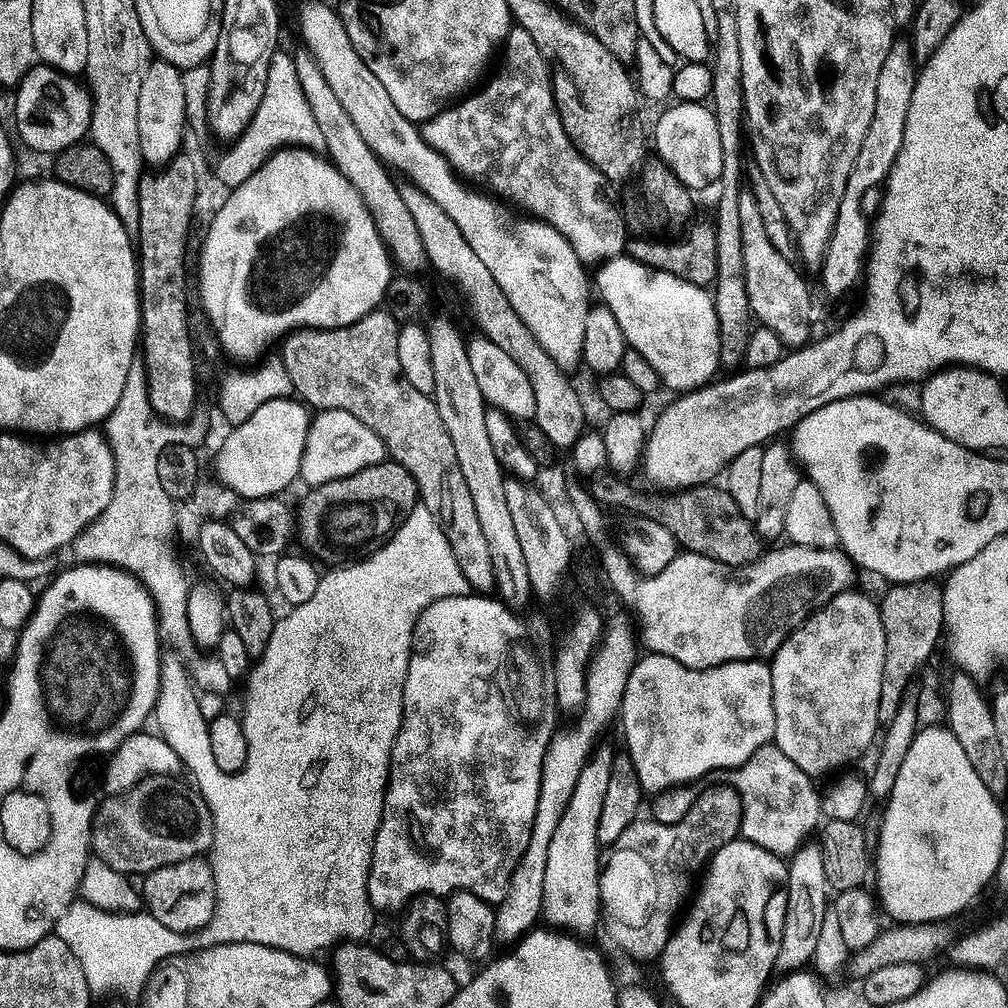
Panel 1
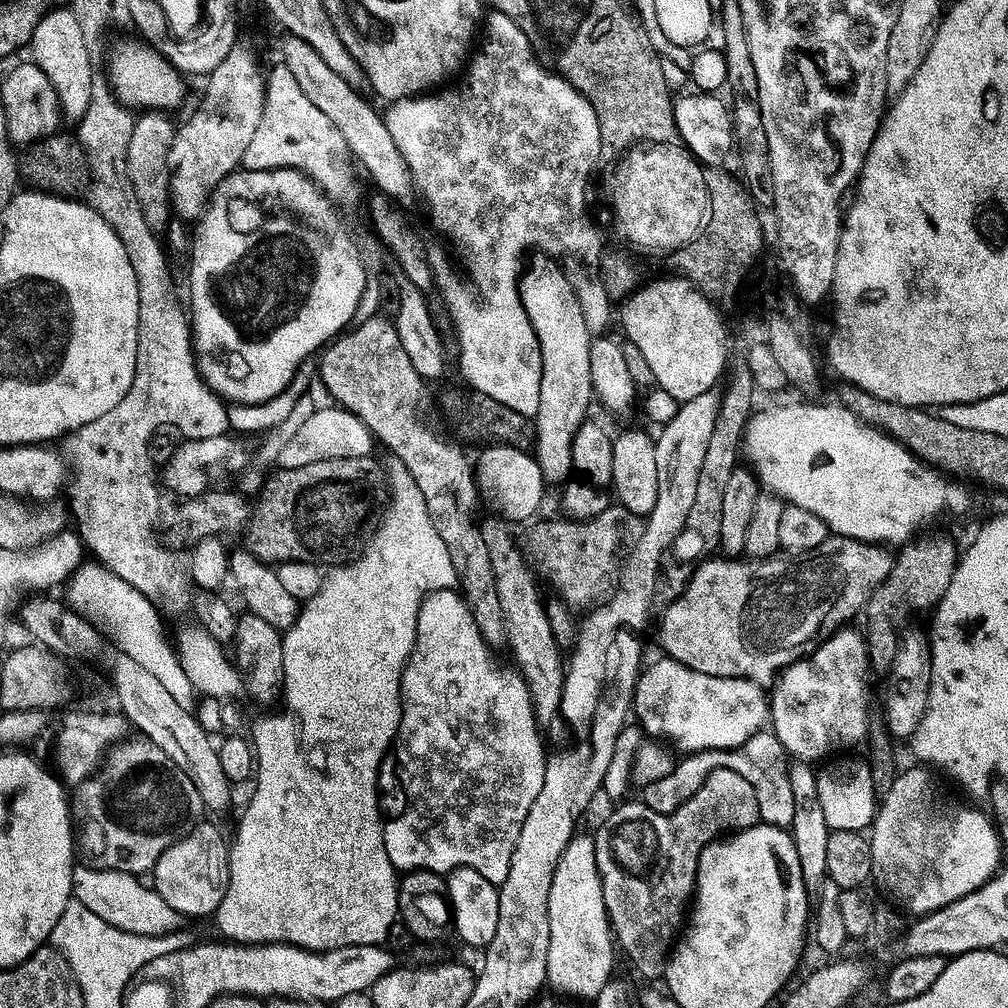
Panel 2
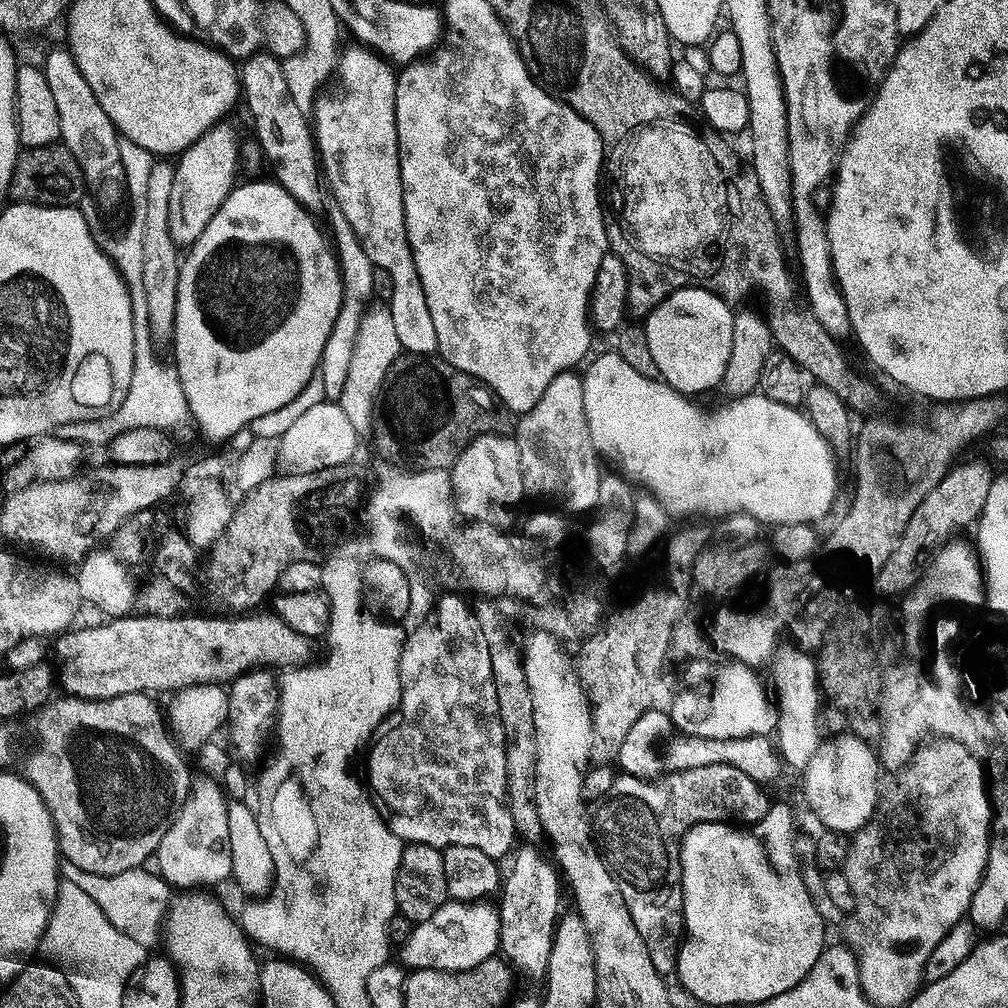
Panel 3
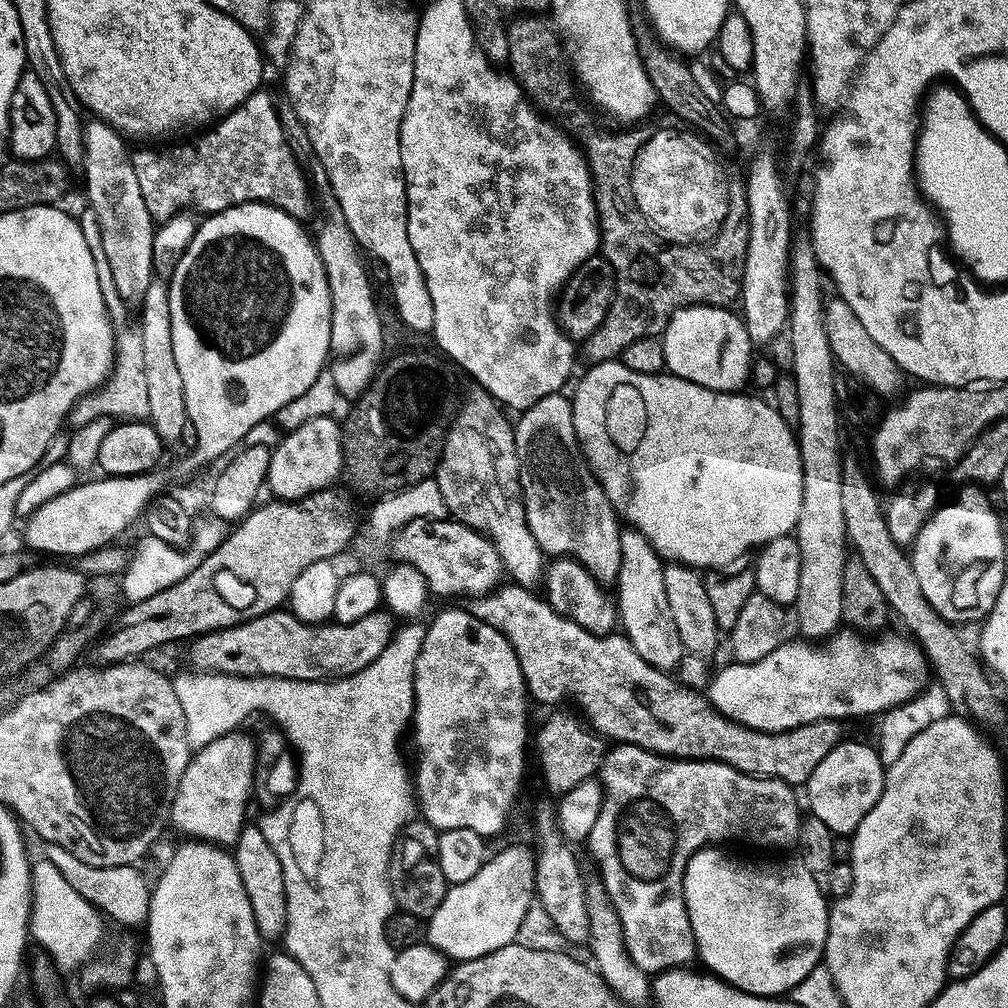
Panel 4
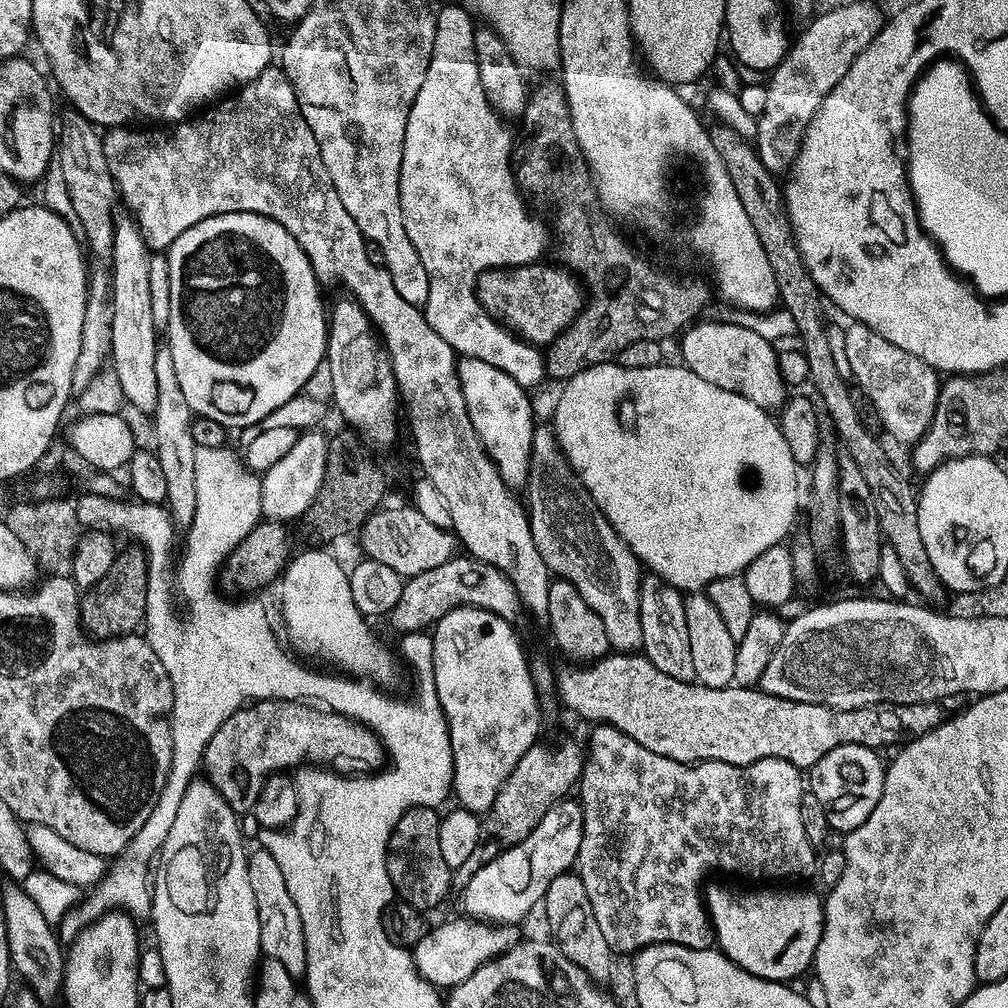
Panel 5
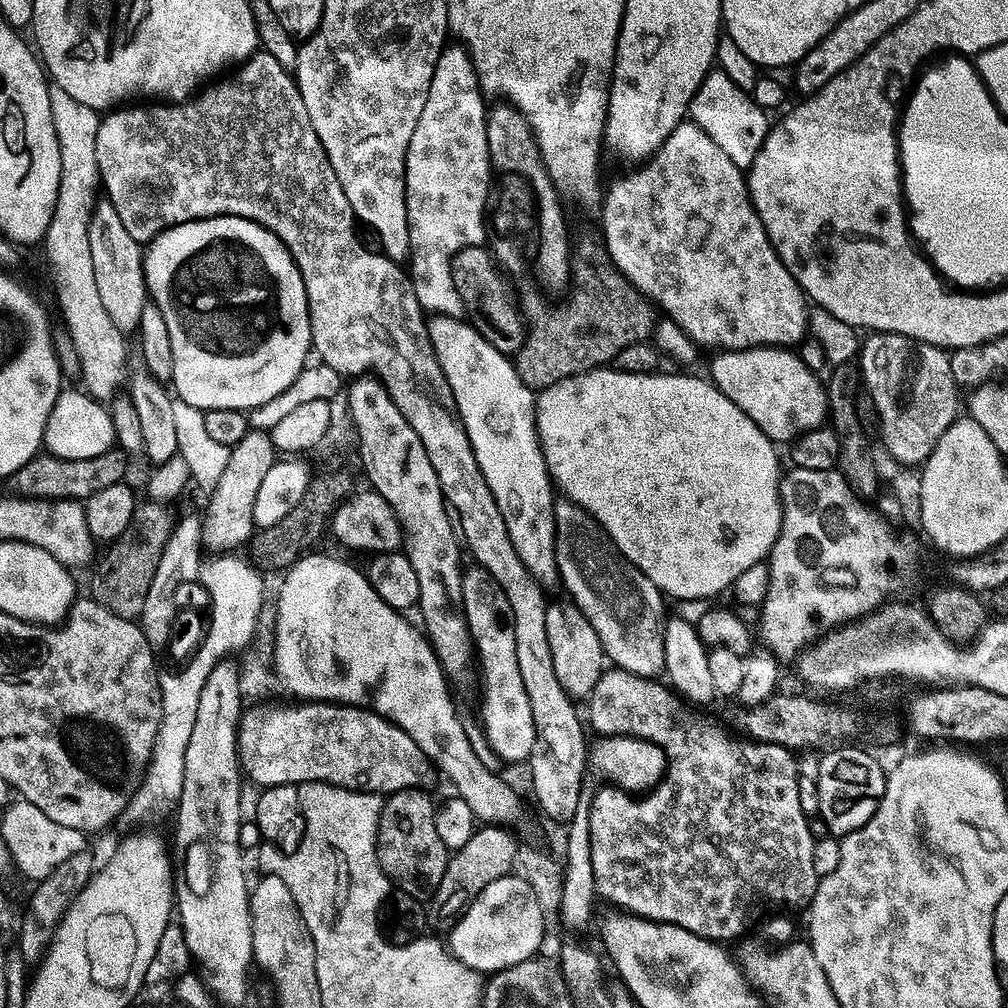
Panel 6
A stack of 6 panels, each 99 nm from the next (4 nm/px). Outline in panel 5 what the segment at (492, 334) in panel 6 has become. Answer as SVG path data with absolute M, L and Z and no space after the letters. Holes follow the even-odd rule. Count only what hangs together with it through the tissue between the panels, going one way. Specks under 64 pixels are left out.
M545 263L514 269L496 269L484 272L477 284L480 305L488 314L515 336L532 347L548 348L580 317L588 299L583 283L567 269L552 268Z

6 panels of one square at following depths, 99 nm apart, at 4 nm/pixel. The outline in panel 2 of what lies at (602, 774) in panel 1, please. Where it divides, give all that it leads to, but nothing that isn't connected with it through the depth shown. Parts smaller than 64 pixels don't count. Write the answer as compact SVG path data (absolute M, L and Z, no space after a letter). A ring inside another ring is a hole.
M577 834L573 836L572 841L568 843L568 849L566 854L562 854L562 858L558 862L558 870L554 874L554 886L550 886L550 958L548 959L548 982L547 987L553 988L556 993L561 997L573 996L576 1000L592 1000L592 1002L599 1001L602 990L606 990L609 984L613 983L614 976L612 971L616 968L616 952L618 954L618 946L614 941L614 929L611 925L610 917L608 914L608 907L606 906L606 898L604 893L606 886L602 882L600 877L600 871L598 870L598 862L596 861L596 842L590 835L583 836L583 834Z

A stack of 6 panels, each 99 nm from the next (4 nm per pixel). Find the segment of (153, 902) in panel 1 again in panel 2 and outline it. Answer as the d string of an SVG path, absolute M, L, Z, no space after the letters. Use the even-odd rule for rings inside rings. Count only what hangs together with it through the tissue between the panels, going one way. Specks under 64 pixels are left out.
M200 822L195 825L192 833L181 835L180 841L162 858L158 858L154 869L154 889L173 907L180 917L208 916L215 917L216 911L228 893L230 878L230 844L212 824Z

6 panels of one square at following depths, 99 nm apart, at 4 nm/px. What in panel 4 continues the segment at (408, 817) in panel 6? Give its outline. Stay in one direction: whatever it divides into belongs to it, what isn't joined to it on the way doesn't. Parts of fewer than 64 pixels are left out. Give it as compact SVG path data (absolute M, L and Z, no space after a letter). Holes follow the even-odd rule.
M423 818L413 819L401 830L400 837L392 848L390 869L392 898L399 911L411 916L430 918L436 913L438 906L442 906L450 886L442 874L442 866L438 859L439 845L440 833Z

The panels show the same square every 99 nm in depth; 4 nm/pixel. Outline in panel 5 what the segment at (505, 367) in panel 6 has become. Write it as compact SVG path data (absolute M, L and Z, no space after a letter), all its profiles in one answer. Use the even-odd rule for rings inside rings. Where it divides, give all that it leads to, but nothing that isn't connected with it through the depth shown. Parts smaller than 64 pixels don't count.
M464 358L459 361L459 366L466 410L481 446L509 488L523 489L528 483L532 443L538 427L536 416L532 413L532 400L528 397L531 395L525 388L518 386L518 382L510 378L510 374L502 374L502 370L486 366L486 362Z

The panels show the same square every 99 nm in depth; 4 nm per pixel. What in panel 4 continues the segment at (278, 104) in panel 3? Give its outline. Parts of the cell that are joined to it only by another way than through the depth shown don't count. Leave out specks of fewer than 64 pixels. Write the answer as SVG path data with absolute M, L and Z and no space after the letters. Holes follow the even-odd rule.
M328 194L324 200L324 221L320 233L315 233L314 243L330 282L332 303L332 350L330 371L341 397L359 397L367 392L382 367L384 356L384 328L380 322L380 310L376 306L376 294L368 277L365 257L356 243L354 234L338 206L336 197Z

